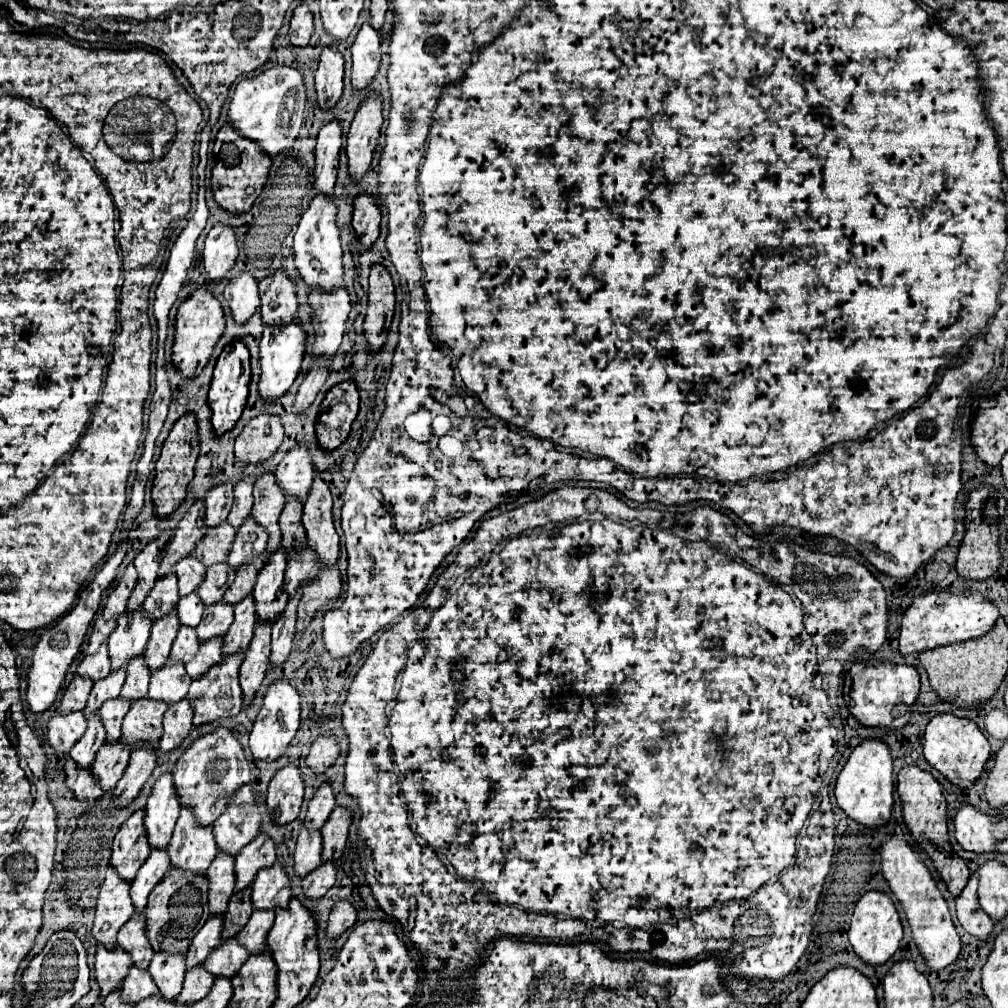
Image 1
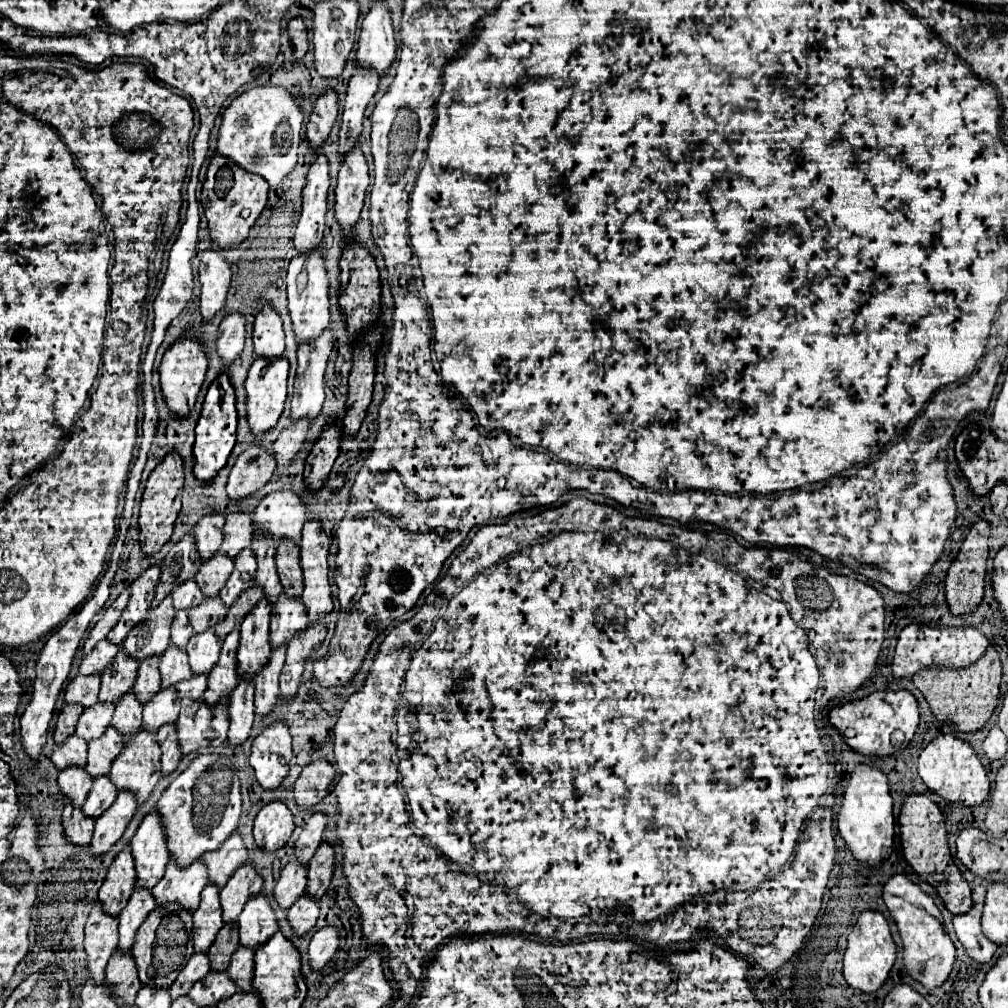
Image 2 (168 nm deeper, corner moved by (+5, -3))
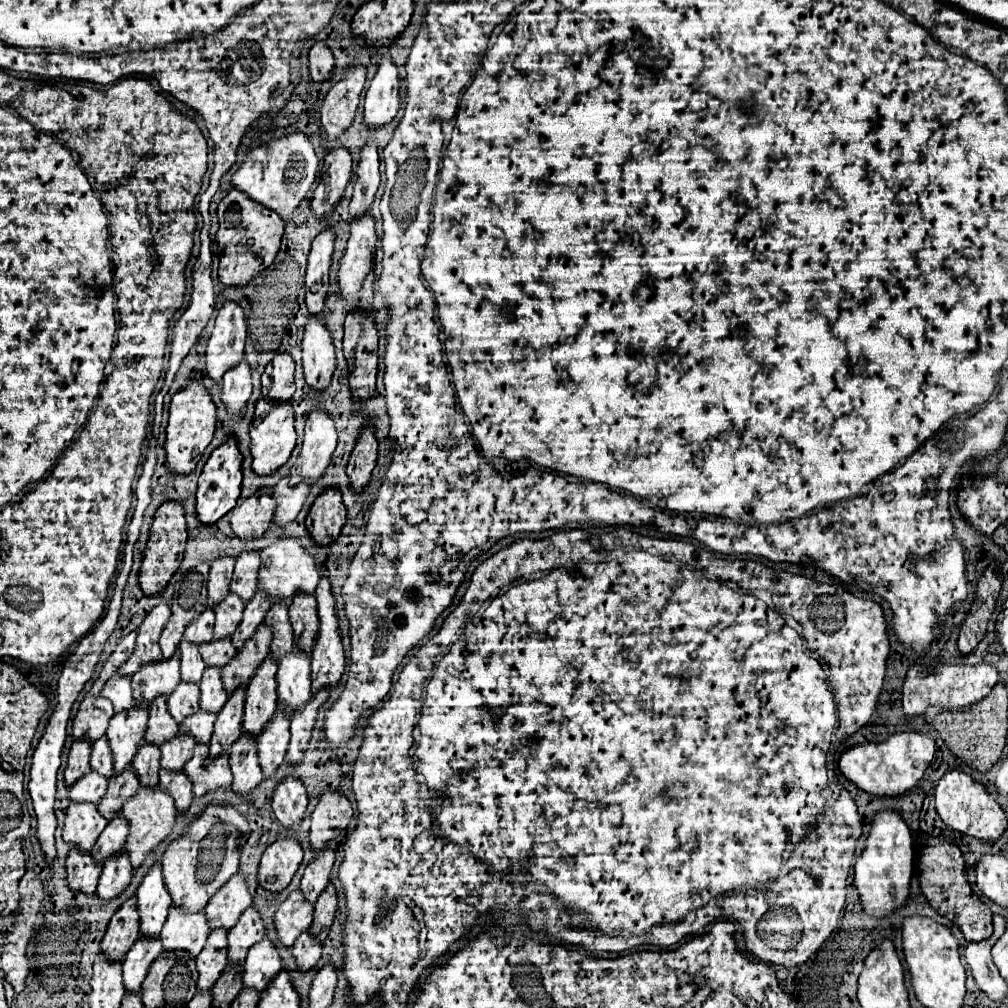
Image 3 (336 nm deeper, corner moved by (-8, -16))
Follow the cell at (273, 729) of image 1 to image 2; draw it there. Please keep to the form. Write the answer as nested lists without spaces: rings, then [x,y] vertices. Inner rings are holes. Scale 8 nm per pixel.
[[[274,721],[252,739],[250,767],[264,789],[276,789],[288,775],[292,757],[292,735],[284,721]]]

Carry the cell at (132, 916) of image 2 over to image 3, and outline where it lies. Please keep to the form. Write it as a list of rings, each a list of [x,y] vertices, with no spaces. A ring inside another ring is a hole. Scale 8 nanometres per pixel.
[[[137,940],[123,960],[123,986],[127,992],[141,992],[141,984],[149,972],[151,962],[161,954],[161,940]]]

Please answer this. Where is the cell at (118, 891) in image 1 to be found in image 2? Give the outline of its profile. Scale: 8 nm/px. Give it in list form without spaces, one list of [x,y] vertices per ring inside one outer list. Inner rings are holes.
[[[96,901],[86,921],[86,941],[84,941],[84,949],[88,953],[88,971],[90,977],[96,979],[96,983],[102,983],[106,963],[116,947],[118,947],[118,917],[108,915],[102,909],[102,903]]]

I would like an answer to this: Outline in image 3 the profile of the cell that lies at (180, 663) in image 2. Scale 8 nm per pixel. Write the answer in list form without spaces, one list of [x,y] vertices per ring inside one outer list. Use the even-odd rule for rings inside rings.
[[[179,684],[175,692],[167,698],[167,710],[175,718],[177,724],[181,724],[187,716],[195,714],[199,710],[199,684]]]

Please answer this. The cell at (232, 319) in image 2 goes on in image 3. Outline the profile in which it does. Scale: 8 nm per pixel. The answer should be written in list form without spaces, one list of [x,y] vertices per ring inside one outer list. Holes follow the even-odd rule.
[[[243,362],[239,364],[239,368],[233,368],[231,372],[227,372],[227,376],[223,376],[221,402],[225,404],[231,416],[237,416],[245,408],[249,396],[251,396],[251,372],[249,364]]]

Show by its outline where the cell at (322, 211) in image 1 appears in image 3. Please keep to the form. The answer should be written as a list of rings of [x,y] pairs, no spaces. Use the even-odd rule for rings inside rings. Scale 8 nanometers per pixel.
[[[321,314],[311,316],[309,324],[305,326],[303,336],[303,376],[305,382],[317,390],[323,392],[333,376],[335,370],[335,348],[329,330],[325,328]]]

